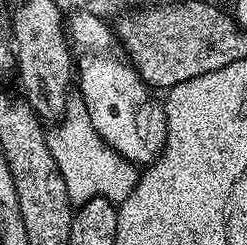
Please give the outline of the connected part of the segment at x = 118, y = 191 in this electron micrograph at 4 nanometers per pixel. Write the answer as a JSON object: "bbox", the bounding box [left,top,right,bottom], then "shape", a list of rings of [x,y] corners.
{"bbox":[48,103,139,205],"shape":[[[70,103],[54,128],[57,129],[48,133],[49,149],[74,205],[86,204],[94,198],[120,202],[133,193],[139,179],[139,168],[133,165],[136,163],[130,157],[120,156],[110,144],[105,143],[105,139],[95,130],[84,103]]]}

